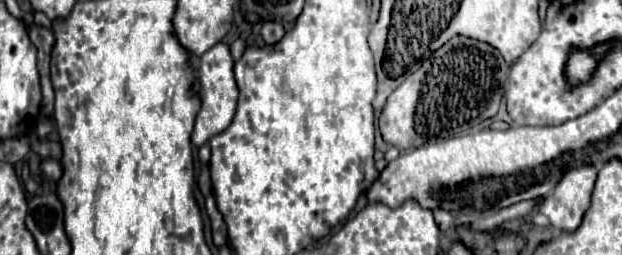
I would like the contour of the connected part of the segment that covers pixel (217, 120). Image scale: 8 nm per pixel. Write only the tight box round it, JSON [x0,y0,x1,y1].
[192,44,238,146]

